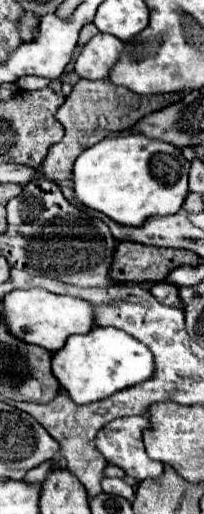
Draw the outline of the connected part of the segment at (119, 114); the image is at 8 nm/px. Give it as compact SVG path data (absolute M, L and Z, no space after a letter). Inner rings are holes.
M109 78L105 80L79 80L77 84L73 84L73 92L65 98L63 106L57 110L57 120L63 124L65 128L65 136L61 142L53 144L47 152L45 162L41 164L43 174L47 174L49 180L53 182L61 182L65 178L71 178L71 170L73 170L73 162L77 160L77 156L93 146L95 142L107 138L113 132L123 132L129 130L139 118L161 110L163 106L169 106L173 102L177 102L181 98L179 92L171 92L171 94L153 94L153 96L141 96L135 94L123 86L115 86L113 82L109 82Z

